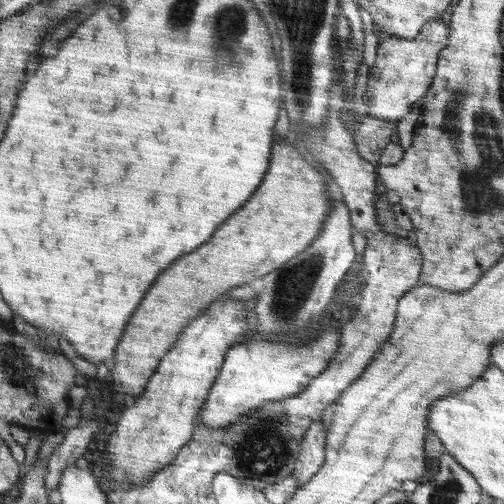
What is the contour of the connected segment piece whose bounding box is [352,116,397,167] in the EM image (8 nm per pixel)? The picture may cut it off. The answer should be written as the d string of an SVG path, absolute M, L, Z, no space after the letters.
M366 116L362 122L359 122L358 129L352 136L363 160L379 167L380 156L391 142L390 137L396 130L397 122L387 122L380 118Z

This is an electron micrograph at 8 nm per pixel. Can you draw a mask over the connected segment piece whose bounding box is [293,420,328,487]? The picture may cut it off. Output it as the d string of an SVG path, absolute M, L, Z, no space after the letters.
M318 420L309 427L308 434L302 438L296 466L293 470L293 475L298 480L298 487L304 486L324 464L327 434L328 429L323 420Z

